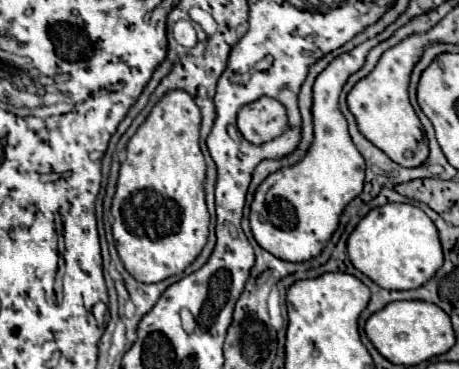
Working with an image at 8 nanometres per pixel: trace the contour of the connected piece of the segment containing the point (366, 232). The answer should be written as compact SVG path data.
M393 202L373 208L361 218L349 234L347 256L357 270L387 290L419 288L443 264L437 228L431 218L419 206Z

